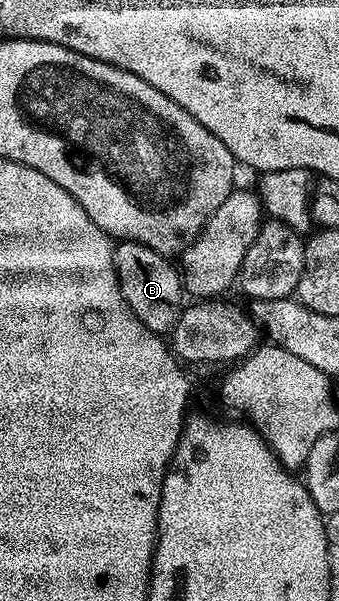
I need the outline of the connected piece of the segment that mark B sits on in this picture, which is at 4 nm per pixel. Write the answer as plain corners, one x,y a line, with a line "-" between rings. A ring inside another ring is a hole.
122,241
114,248
114,268
124,301
128,301
132,313
136,313
148,329
160,336
173,332
184,310
182,277
179,268
170,263
173,262
167,256
156,253
156,249
143,243

